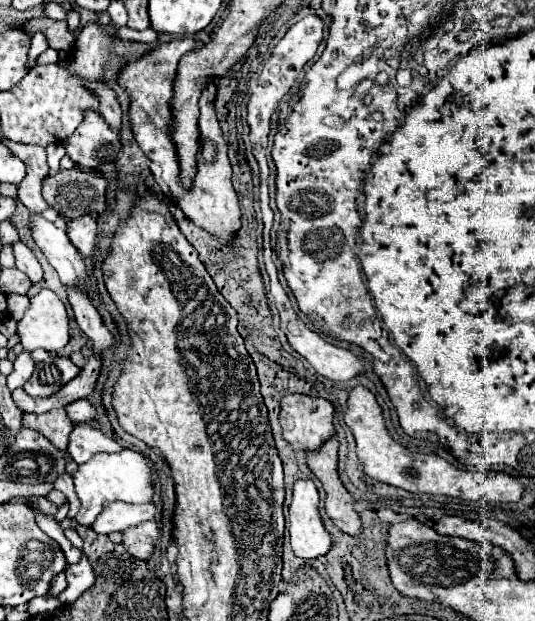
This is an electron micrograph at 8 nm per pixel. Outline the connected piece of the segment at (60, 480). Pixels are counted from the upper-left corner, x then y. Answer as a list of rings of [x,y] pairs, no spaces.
[[[68,473],[58,475],[52,485],[54,485],[54,489],[62,491],[62,493],[68,497],[68,501],[72,501],[72,499],[76,497],[76,493],[74,493],[74,483],[72,483],[72,475],[68,475]]]

